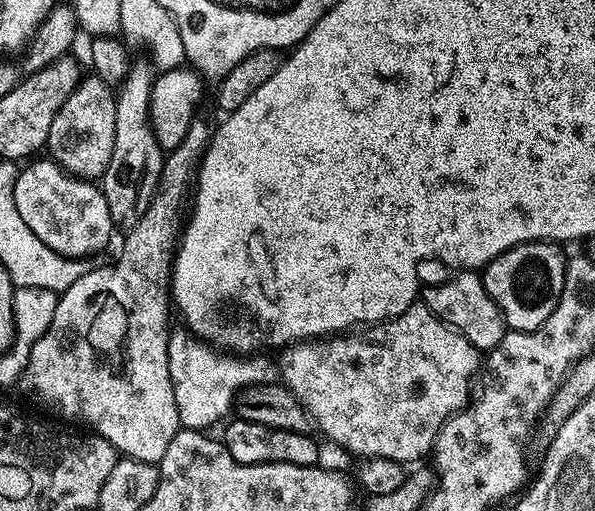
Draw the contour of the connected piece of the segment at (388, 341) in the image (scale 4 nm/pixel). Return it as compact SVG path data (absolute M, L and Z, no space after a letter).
M413 305L400 315L399 318L391 320L379 328L380 340L377 343L363 343L360 339L348 339L345 343L332 343L336 341L316 341L311 345L300 345L295 349L288 349L283 352L284 355L284 371L282 367L282 383L289 391L295 395L296 400L308 410L308 414L312 416L313 424L317 428L324 430L324 435L328 439L333 439L340 447L345 447L348 451L353 451L356 457L386 457L393 459L405 465L412 465L415 459L420 459L431 452L432 447L436 443L438 433L442 429L442 425L452 415L455 415L470 398L470 384L473 382L474 376L479 372L482 366L481 352L477 351L474 345L470 345L470 341L466 341L466 337L462 337L452 327L440 320L429 307L423 305Z

